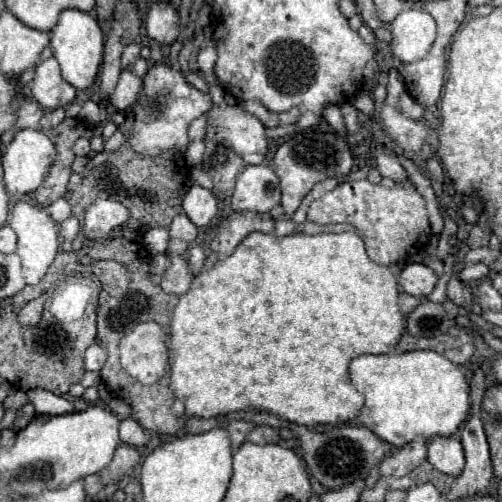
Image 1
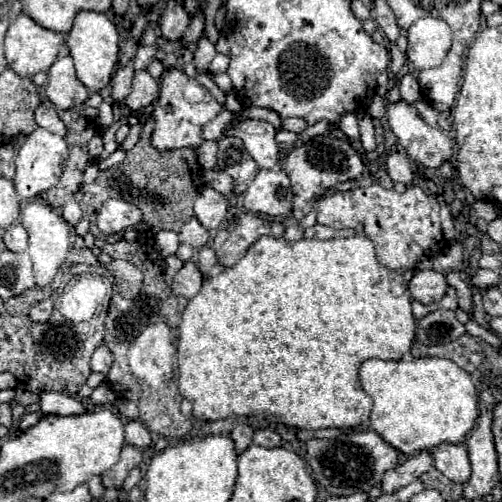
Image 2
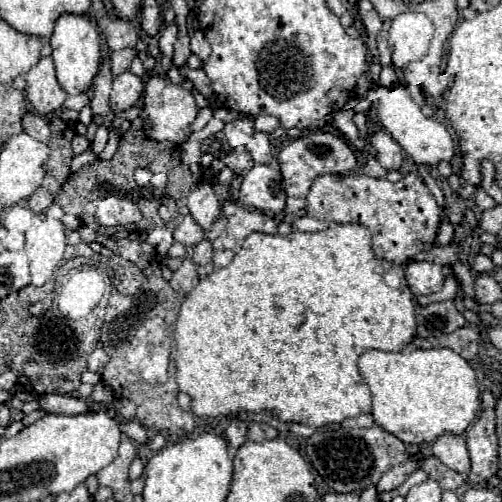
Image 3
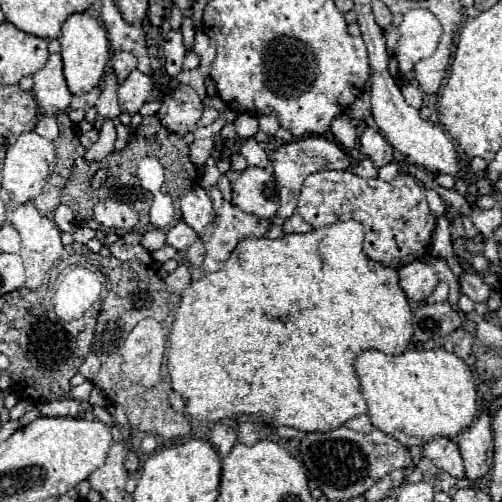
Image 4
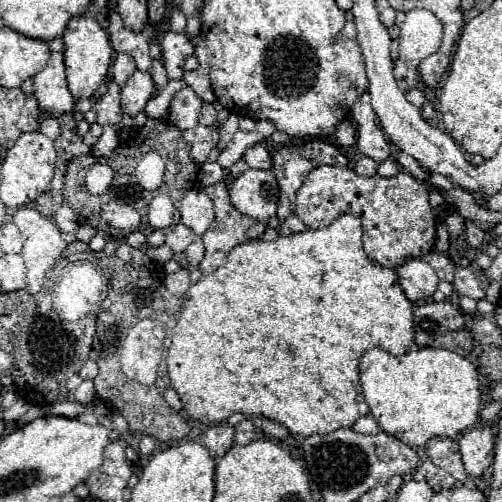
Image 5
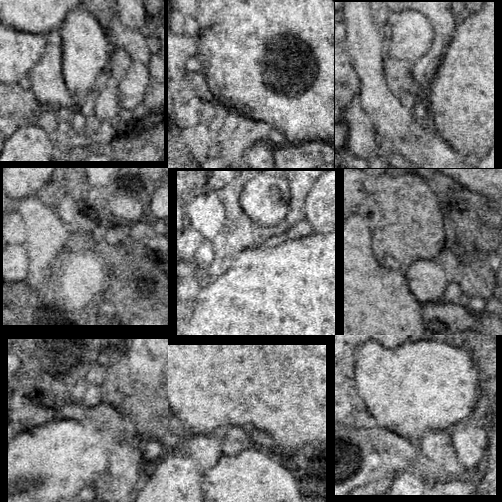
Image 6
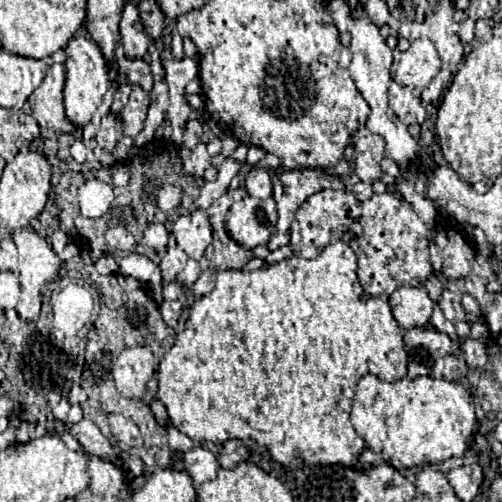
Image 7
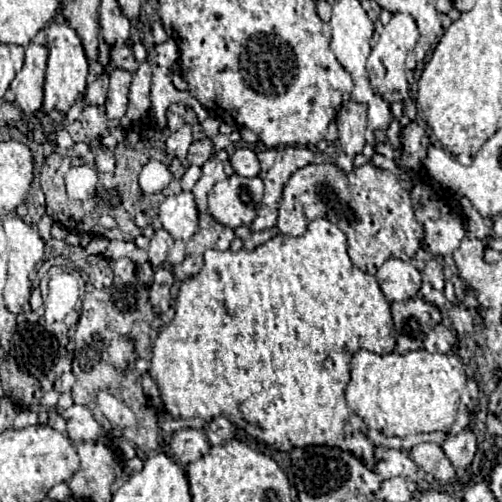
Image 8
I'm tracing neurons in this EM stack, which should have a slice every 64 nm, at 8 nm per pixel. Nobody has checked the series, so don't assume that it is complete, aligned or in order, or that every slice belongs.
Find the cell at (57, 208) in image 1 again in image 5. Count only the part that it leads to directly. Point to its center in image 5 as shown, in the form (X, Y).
(66, 219)

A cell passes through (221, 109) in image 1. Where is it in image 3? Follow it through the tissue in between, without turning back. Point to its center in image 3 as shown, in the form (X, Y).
(241, 132)

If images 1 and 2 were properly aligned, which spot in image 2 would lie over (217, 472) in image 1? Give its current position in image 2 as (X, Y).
(223, 475)

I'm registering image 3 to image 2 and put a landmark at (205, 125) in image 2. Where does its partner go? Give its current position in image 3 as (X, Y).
(186, 124)

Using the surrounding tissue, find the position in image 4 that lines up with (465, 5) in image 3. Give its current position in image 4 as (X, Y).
(471, 3)

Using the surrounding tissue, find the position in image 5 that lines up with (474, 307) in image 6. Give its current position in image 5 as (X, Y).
(465, 306)

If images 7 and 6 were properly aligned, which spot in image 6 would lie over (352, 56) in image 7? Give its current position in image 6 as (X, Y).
(344, 31)

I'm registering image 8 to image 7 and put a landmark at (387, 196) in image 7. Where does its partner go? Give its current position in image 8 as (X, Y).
(372, 170)

